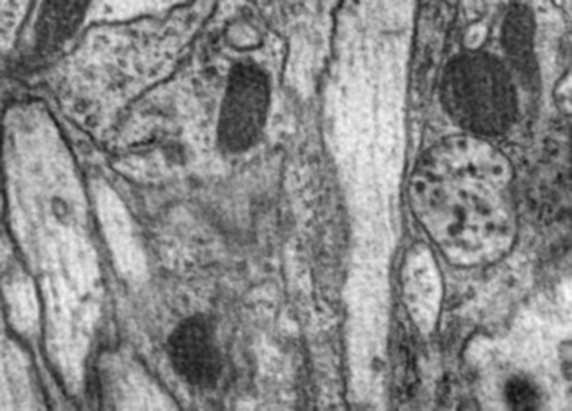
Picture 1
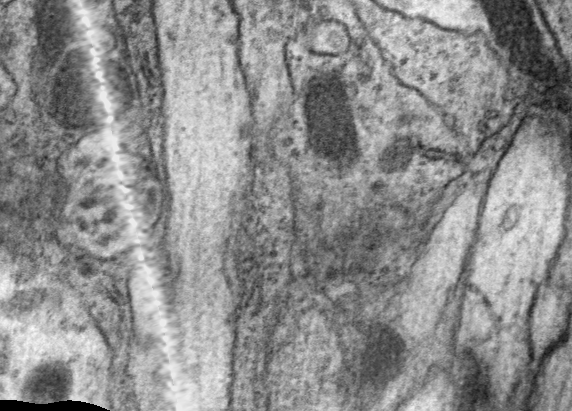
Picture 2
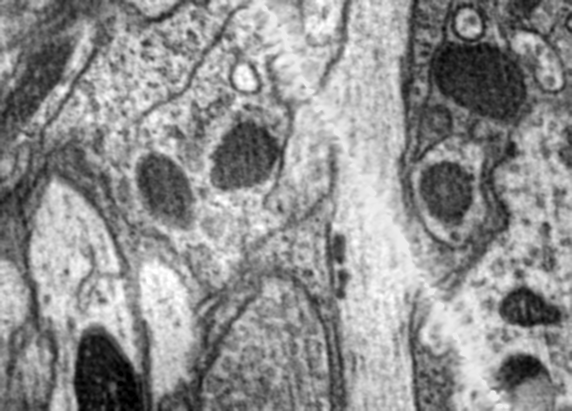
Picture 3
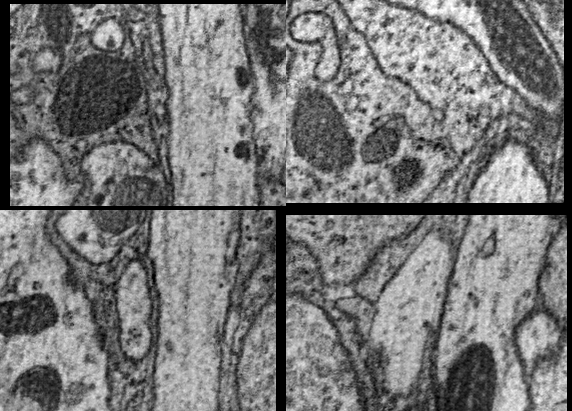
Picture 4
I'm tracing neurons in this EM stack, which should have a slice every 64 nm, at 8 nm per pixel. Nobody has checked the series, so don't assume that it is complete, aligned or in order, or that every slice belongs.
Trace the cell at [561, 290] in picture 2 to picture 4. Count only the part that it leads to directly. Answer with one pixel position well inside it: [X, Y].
[537, 337]

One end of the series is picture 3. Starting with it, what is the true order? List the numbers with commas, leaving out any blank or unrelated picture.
3, 4, 2, 1

